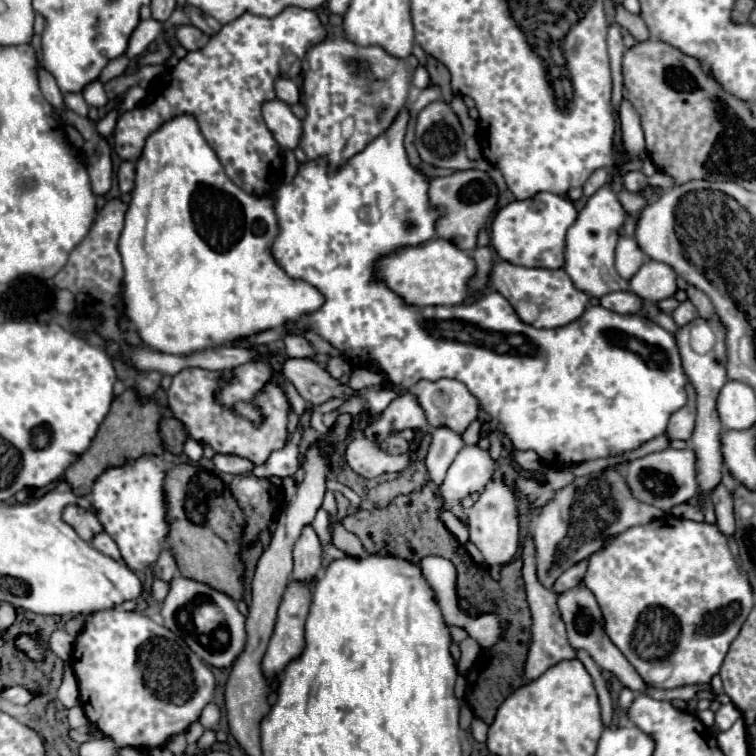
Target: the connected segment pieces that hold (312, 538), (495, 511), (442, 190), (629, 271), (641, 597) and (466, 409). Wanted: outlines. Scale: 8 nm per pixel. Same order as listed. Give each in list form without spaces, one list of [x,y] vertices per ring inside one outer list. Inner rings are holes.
[[[306,524],[300,538],[294,544],[294,570],[292,580],[310,580],[318,574],[322,566],[322,544],[312,528],[312,524]]]
[[[494,478],[480,492],[480,498],[468,510],[468,526],[470,526],[470,542],[482,552],[490,566],[508,564],[518,552],[518,498],[514,486],[510,486],[504,478]]]
[[[462,170],[442,178],[432,178],[430,200],[444,212],[444,216],[436,222],[438,236],[454,242],[458,248],[466,252],[472,252],[478,242],[478,232],[486,226],[486,222],[494,214],[498,198],[500,198],[498,184],[482,170]]]
[[[620,236],[618,244],[616,244],[616,270],[622,278],[630,280],[638,268],[644,264],[646,256],[642,252],[642,248],[638,248],[638,242],[630,236]]]
[[[664,514],[644,526],[628,528],[606,548],[590,556],[584,584],[594,592],[602,608],[610,640],[630,660],[642,680],[654,688],[710,684],[726,658],[730,642],[738,636],[740,626],[754,606],[750,580],[738,566],[726,536],[718,530],[718,526],[674,518],[672,514]]]
[[[422,380],[408,392],[422,404],[430,426],[448,426],[458,434],[468,428],[480,410],[478,398],[460,380]]]

